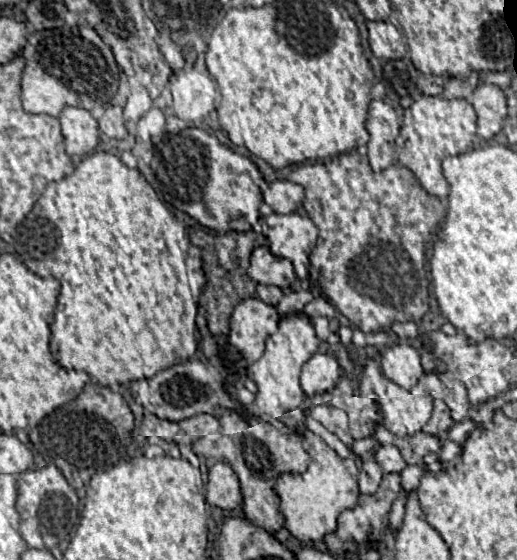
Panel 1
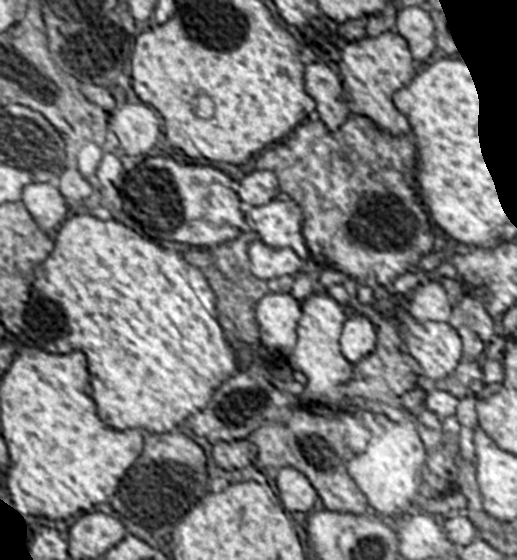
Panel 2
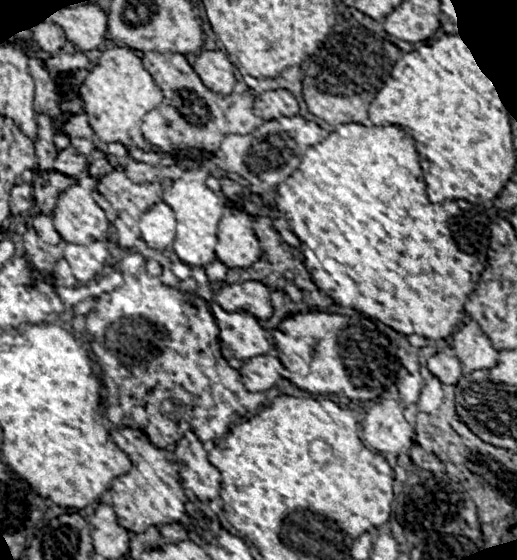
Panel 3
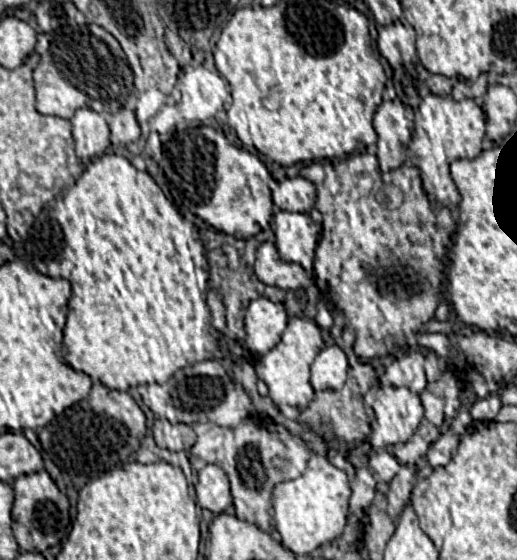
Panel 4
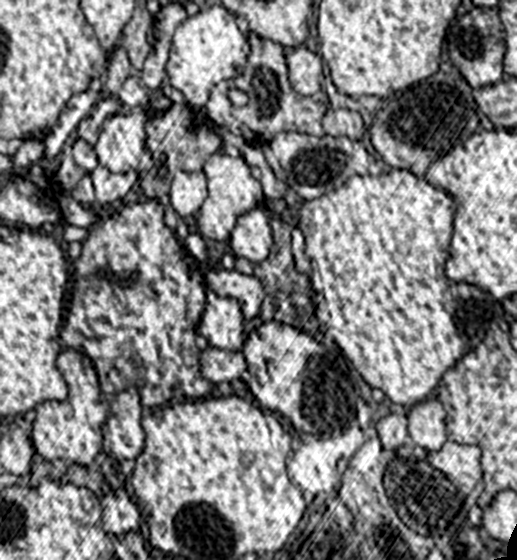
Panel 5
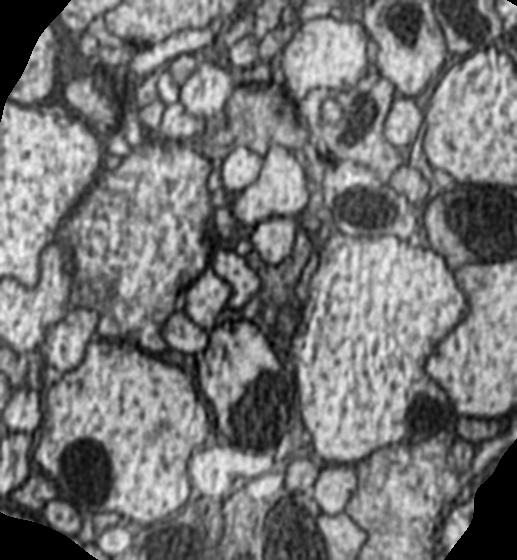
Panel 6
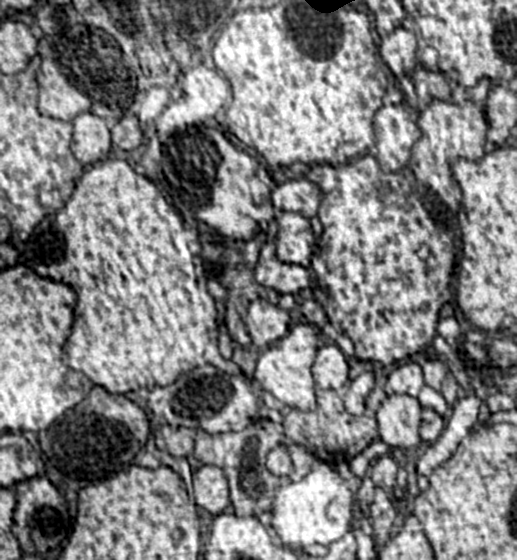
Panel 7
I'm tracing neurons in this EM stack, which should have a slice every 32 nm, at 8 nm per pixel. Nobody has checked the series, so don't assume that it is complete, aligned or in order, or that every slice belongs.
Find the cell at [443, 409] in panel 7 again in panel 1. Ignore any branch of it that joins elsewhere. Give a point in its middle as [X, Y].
[440, 423]

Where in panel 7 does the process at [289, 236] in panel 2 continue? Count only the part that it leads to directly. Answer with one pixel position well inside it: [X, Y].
[296, 241]

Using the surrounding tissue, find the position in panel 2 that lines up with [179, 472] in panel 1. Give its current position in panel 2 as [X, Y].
[249, 493]

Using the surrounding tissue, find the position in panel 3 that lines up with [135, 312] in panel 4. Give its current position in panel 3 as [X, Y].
[358, 201]

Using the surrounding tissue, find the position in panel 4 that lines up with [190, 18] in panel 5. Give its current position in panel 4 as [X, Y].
[327, 542]

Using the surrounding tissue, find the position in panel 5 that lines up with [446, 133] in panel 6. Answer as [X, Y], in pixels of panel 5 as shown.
[349, 60]

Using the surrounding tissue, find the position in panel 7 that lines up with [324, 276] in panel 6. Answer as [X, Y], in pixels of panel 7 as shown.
[204, 316]

